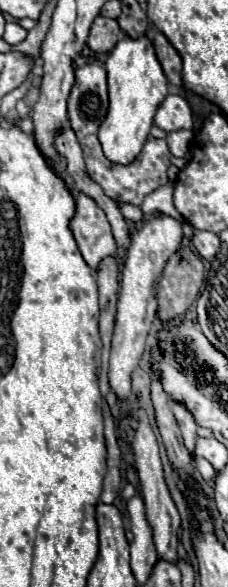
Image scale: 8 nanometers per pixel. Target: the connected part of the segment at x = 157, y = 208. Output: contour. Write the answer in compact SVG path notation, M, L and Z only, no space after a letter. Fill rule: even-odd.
M168 180L164 186L160 186L158 190L154 190L152 194L148 194L142 202L142 212L144 214L168 214L172 218L180 218L183 225L183 232L186 236L192 236L192 228L187 224L182 216L176 212L174 204L172 204L172 192L174 192L174 180Z

